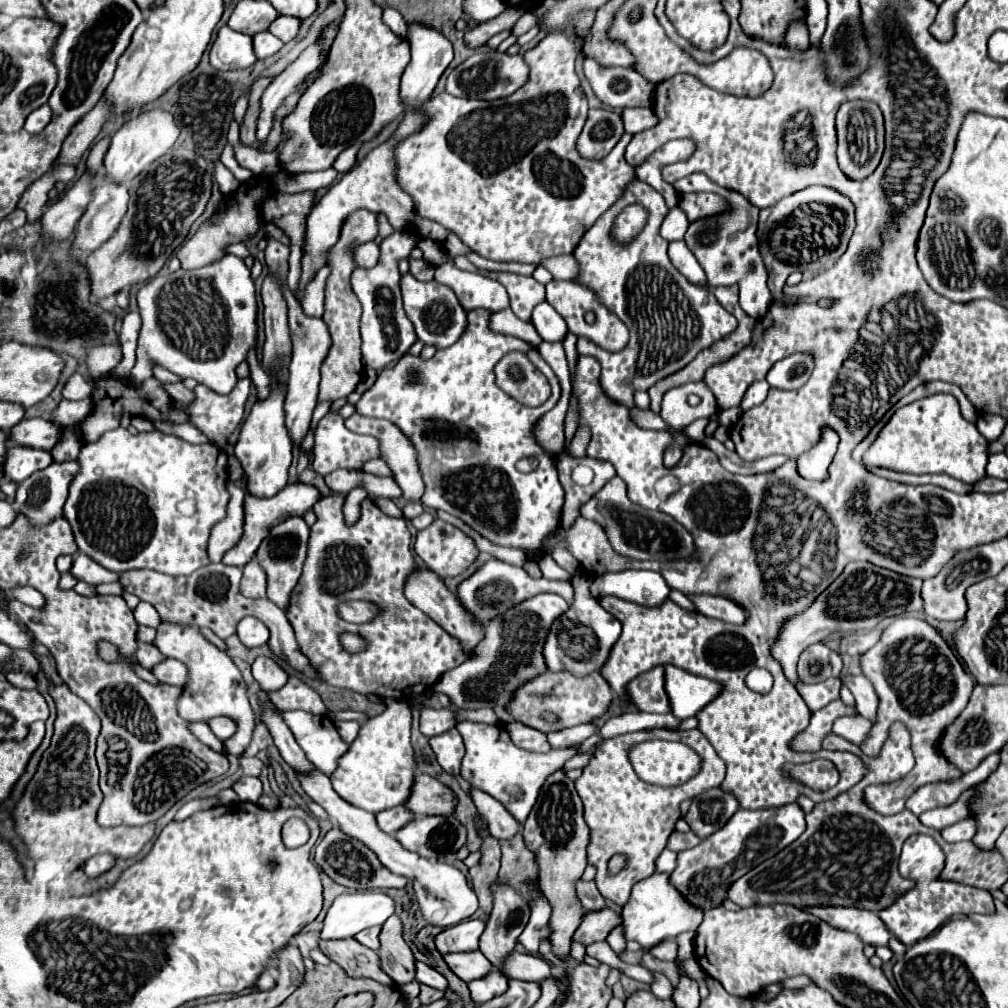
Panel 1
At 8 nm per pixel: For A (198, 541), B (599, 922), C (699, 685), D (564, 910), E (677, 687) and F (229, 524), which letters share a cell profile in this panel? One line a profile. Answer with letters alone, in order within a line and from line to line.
A
B
C E
D
F

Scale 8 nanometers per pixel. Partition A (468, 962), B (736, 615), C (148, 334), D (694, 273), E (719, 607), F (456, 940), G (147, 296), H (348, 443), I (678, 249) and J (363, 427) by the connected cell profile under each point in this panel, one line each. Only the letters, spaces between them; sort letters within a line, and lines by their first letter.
A
B E
C G
D I
F
H
J

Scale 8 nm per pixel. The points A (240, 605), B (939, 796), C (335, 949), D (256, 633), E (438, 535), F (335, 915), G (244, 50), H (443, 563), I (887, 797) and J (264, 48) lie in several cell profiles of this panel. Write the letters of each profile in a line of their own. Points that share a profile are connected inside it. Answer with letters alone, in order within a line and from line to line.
A
B
C
D
E H
F
G
I
J

